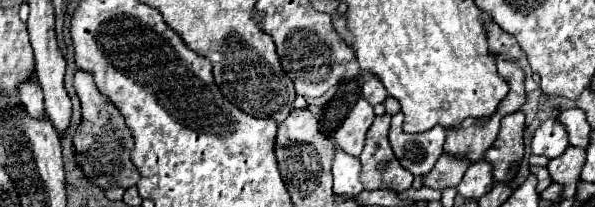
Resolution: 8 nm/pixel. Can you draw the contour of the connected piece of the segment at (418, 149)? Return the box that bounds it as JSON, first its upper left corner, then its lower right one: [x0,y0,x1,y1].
[389,114,445,176]

